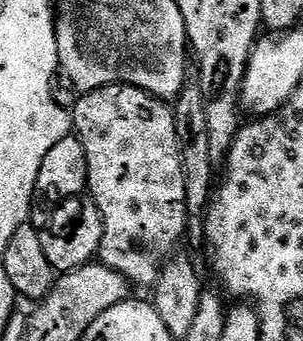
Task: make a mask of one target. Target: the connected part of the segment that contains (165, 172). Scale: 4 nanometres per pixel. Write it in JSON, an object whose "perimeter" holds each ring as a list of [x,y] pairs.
{"perimeter":[[[108,84],[102,88],[96,88],[90,92],[78,95],[76,97],[77,105],[72,105],[71,115],[75,125],[75,132],[81,135],[81,140],[85,143],[85,153],[83,159],[86,166],[89,167],[87,192],[92,196],[94,192],[97,195],[91,199],[95,201],[101,200],[97,205],[96,211],[99,212],[105,208],[105,213],[101,216],[109,216],[109,228],[186,228],[186,221],[190,215],[188,208],[185,205],[185,188],[184,188],[184,174],[182,172],[183,161],[183,143],[177,137],[177,126],[179,120],[175,115],[174,109],[170,107],[166,101],[158,100],[155,96],[150,96],[149,93],[139,90],[131,84]]]}

